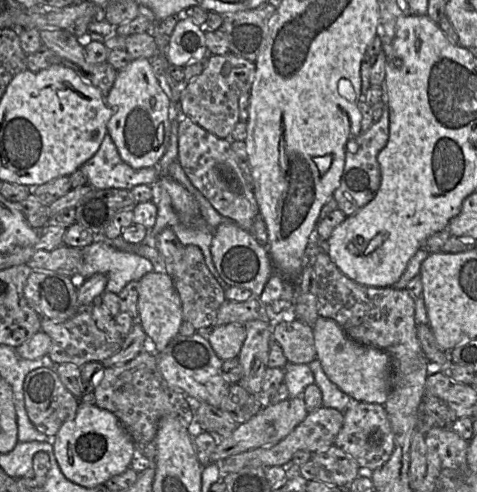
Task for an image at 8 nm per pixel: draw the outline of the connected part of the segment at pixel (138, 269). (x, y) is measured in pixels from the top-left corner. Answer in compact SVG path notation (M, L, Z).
M101 238L80 249L83 256L82 269L71 277L78 284L100 273L107 276L105 291L119 294L130 281L139 281L145 274L154 271L149 259L133 252L117 250Z

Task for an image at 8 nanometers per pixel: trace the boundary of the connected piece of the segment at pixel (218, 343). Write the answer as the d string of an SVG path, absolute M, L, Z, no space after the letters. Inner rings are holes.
M240 323L213 327L207 337L215 354L223 361L238 357L245 338L246 330Z

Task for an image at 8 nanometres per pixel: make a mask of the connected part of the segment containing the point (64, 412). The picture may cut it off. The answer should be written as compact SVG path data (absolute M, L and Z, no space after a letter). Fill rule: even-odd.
M41 367L28 373L23 390L30 421L48 437L54 438L64 423L75 418L80 400L64 386L55 368Z

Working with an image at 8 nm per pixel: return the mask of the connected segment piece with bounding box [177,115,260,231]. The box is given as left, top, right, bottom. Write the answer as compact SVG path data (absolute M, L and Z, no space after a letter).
M182 115L178 124L178 158L185 174L202 195L224 217L238 224L244 230L250 230L254 219L260 215L252 185L244 177L235 154L231 149L230 139L218 138Z

